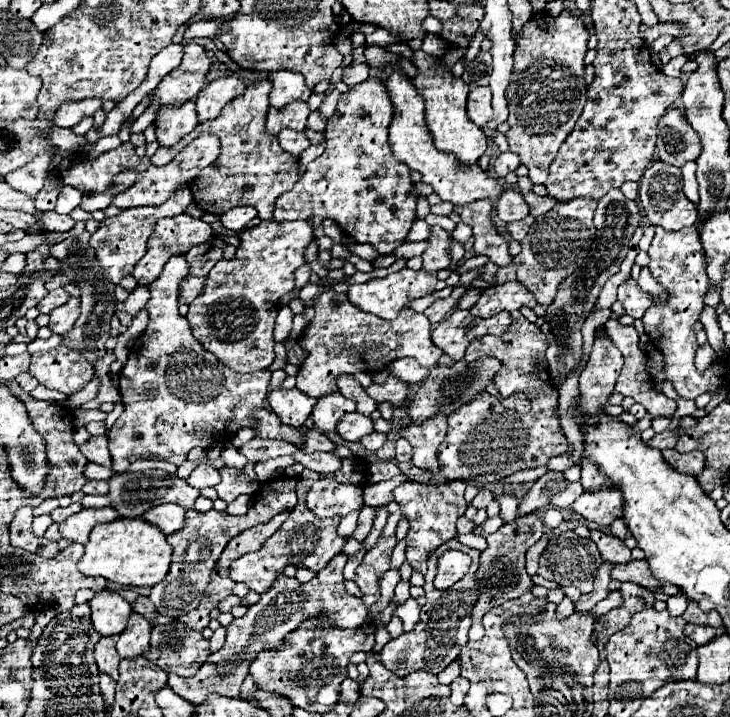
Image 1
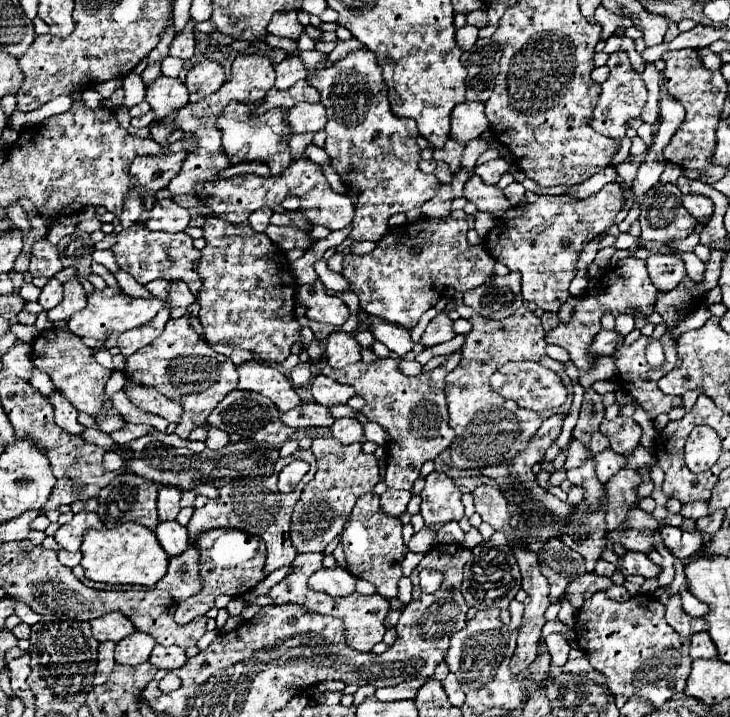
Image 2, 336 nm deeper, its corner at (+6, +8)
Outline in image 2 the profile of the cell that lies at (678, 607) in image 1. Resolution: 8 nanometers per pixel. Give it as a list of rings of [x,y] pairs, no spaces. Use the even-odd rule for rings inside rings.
[[[682,590],[680,596],[682,596],[682,606],[684,606],[686,614],[690,614],[694,618],[704,618],[708,614],[708,606],[704,602],[700,602],[696,596],[692,596],[688,590]]]

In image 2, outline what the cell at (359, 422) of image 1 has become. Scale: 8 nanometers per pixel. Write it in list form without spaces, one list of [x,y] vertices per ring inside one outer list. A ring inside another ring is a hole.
[[[316,402],[300,404],[290,412],[280,414],[280,420],[290,428],[308,428],[308,426],[332,426],[334,418],[328,414],[326,406]]]

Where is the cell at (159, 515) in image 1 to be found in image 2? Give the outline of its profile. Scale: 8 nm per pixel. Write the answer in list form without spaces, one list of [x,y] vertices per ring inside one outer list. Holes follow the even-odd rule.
[[[160,522],[156,528],[156,536],[168,556],[178,556],[188,550],[188,530],[178,522]]]

